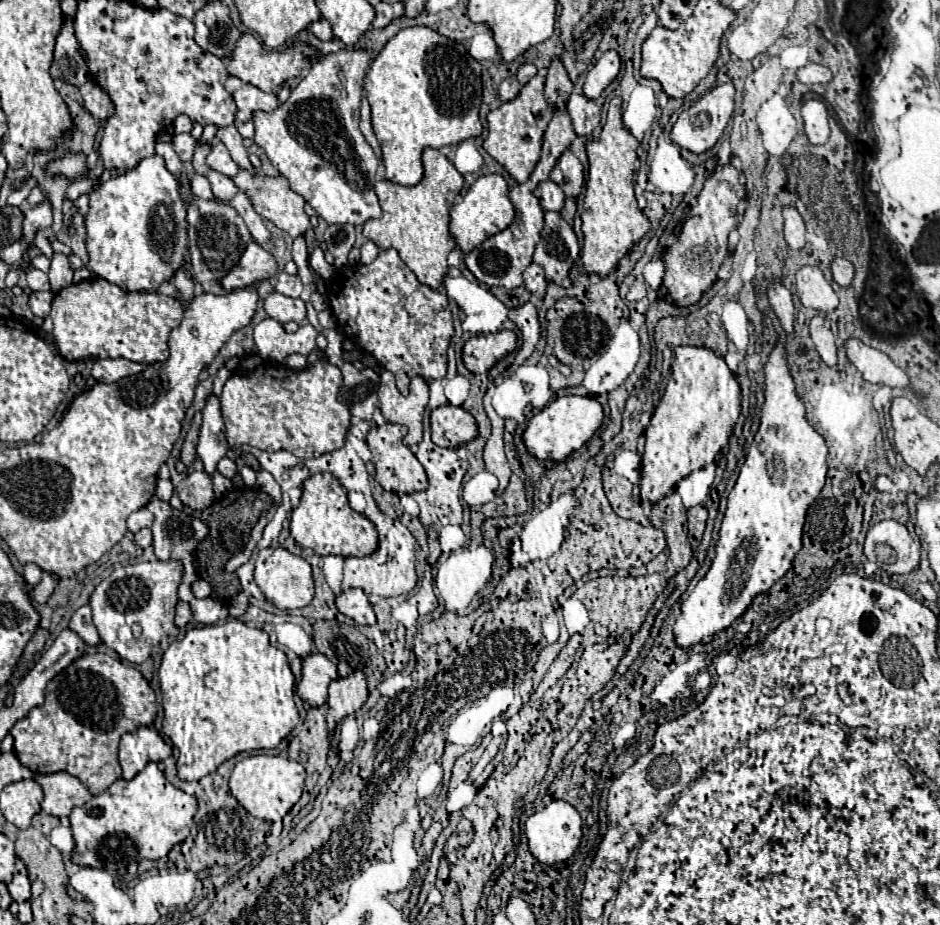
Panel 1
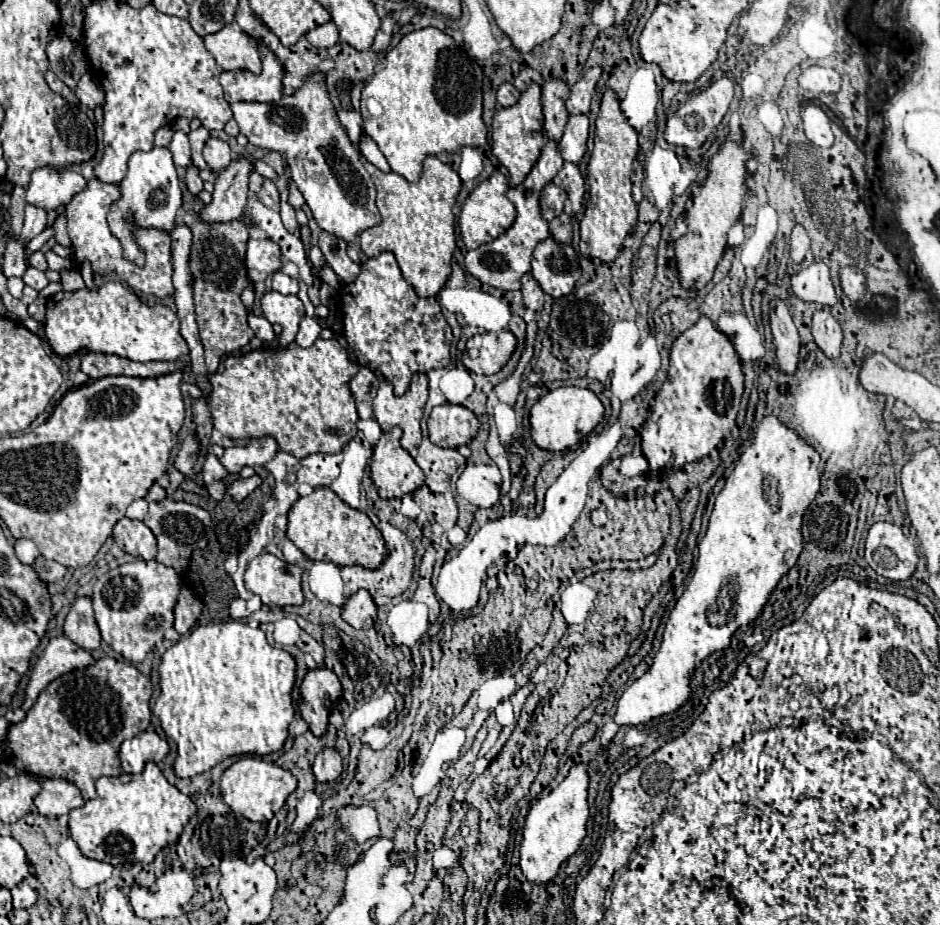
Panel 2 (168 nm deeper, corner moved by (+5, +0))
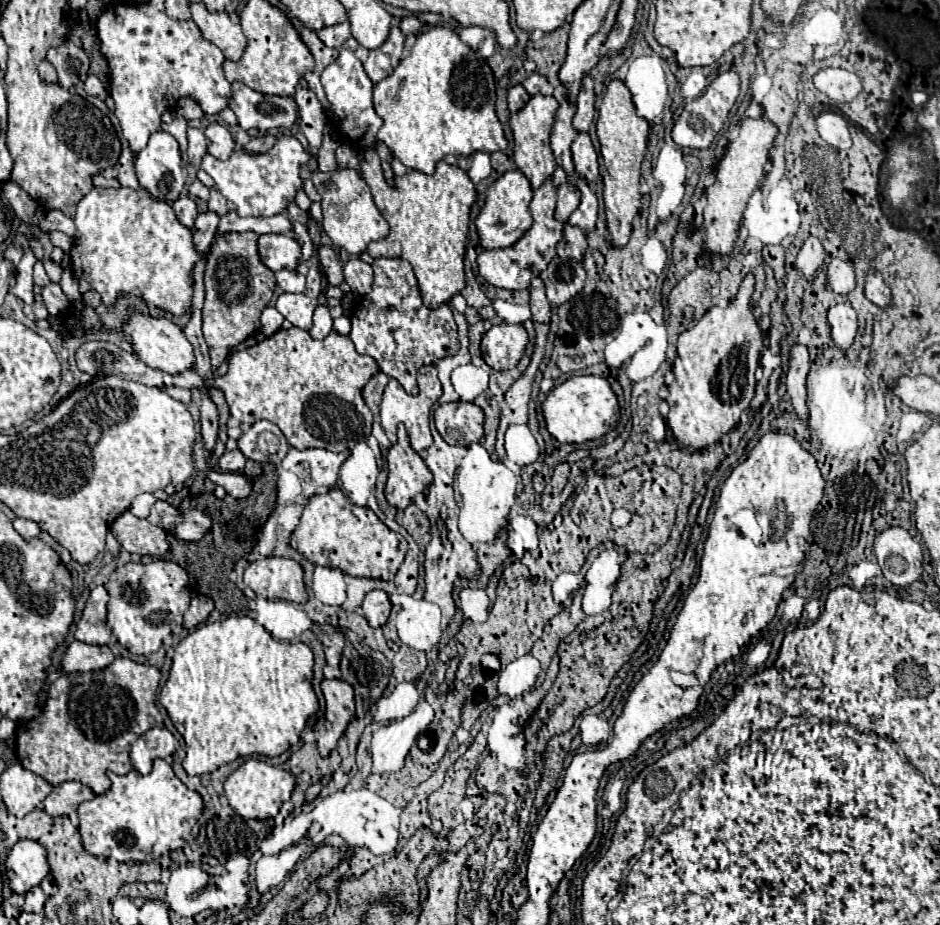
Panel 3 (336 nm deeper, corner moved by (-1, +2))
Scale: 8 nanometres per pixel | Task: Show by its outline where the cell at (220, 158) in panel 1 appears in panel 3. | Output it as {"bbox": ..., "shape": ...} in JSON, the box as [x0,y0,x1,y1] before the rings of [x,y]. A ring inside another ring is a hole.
{"bbox":[206,124,234,160],"shape":[[[210,124],[206,128],[206,140],[208,140],[208,152],[218,160],[226,160],[234,152],[234,140],[230,132],[220,124]]]}

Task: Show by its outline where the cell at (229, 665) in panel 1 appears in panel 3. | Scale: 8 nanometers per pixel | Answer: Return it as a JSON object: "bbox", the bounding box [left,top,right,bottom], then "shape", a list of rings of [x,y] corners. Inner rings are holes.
{"bbox":[158,616,318,776],"shape":[[[230,616],[220,622],[202,624],[182,638],[158,702],[166,708],[172,724],[186,742],[182,766],[188,776],[214,772],[222,764],[250,754],[280,756],[294,746],[300,740],[306,720],[318,710],[318,698],[312,690],[312,666],[312,650],[306,644],[276,642],[248,616]]]}

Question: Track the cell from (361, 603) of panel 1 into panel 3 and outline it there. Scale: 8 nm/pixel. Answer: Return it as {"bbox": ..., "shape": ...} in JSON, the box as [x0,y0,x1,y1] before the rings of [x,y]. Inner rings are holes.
{"bbox":[362,590,390,628],"shape":[[[372,590],[364,596],[364,602],[362,602],[362,614],[364,618],[368,620],[368,624],[372,628],[380,628],[384,626],[384,622],[388,620],[388,614],[390,614],[390,600],[388,600],[388,594],[384,590]]]}

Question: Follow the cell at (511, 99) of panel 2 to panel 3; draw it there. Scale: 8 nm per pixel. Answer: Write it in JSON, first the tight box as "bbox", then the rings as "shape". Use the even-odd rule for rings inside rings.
{"bbox":[508,86,530,112],"shape":[[[512,86],[510,90],[508,90],[508,110],[510,112],[516,112],[516,110],[520,110],[526,102],[530,100],[530,94],[524,90],[524,86]]]}

